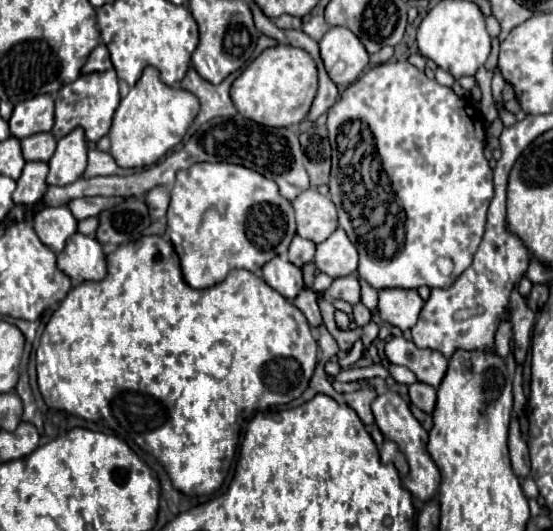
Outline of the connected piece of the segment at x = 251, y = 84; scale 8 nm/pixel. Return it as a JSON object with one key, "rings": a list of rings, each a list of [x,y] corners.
{"rings":[[[291,45],[265,49],[231,85],[231,97],[237,111],[265,127],[299,125],[311,109],[317,95],[317,67],[311,55]]]}

